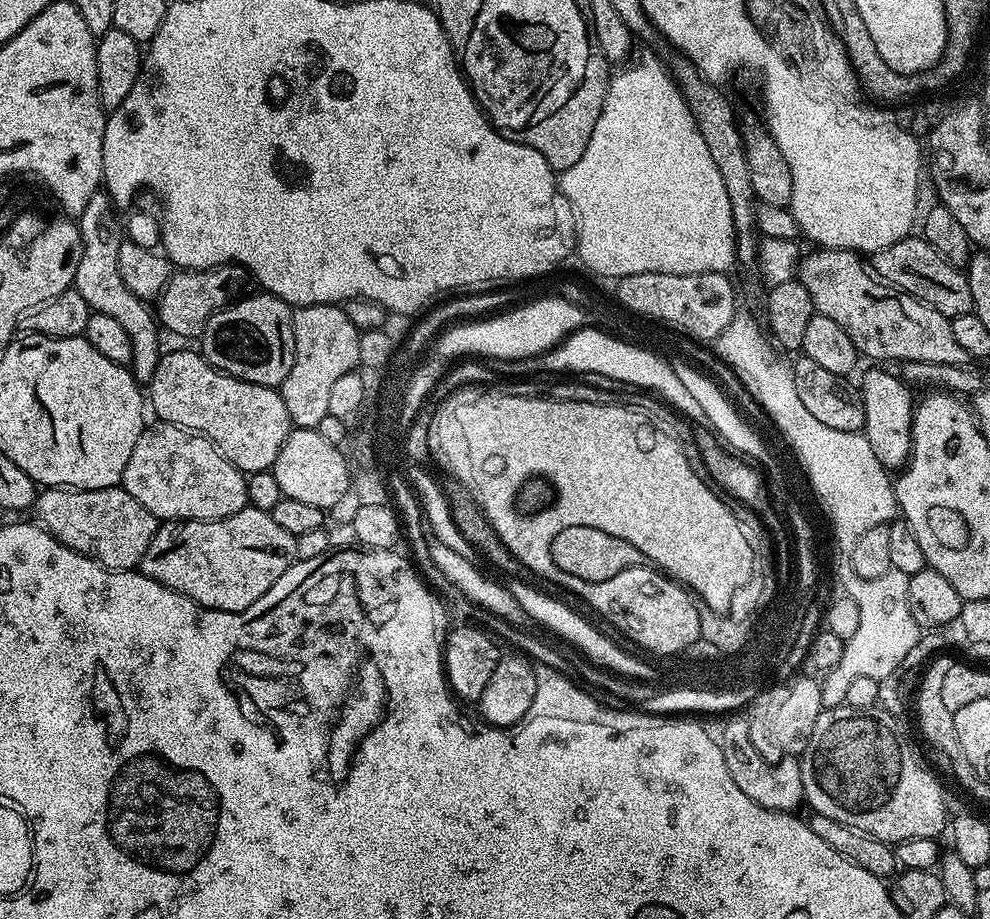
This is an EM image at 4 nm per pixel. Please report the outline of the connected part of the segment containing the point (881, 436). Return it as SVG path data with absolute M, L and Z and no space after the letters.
M868 366L864 377L858 383L860 401L864 407L865 438L870 442L870 450L874 450L878 462L889 470L903 469L912 452L912 413L914 411L914 396L909 385L895 371L887 372L884 366Z

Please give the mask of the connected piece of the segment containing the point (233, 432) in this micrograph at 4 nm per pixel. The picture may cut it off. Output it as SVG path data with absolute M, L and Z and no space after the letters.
M165 351L158 362L158 370L154 370L147 385L146 396L150 401L151 411L153 408L163 423L205 436L239 472L245 474L269 471L278 458L278 450L282 450L282 442L286 442L288 433L294 427L292 419L286 414L286 402L282 402L277 389L239 380L237 376L229 376L227 372L213 368L199 351Z

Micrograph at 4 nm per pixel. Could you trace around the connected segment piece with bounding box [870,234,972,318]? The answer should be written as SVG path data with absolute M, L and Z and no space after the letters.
M920 234L903 236L883 252L875 253L870 260L870 268L885 284L892 284L910 294L915 300L938 310L938 314L954 317L972 311L972 295L968 285L968 274L963 268L950 266L934 246Z

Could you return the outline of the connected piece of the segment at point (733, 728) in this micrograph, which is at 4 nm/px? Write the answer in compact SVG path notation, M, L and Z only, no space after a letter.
M747 719L726 721L724 729L718 732L718 743L722 758L726 758L726 770L730 770L730 778L734 778L738 790L742 790L746 798L775 812L795 813L796 807L805 803L799 759L795 756L784 756L775 763L764 759L752 744Z

